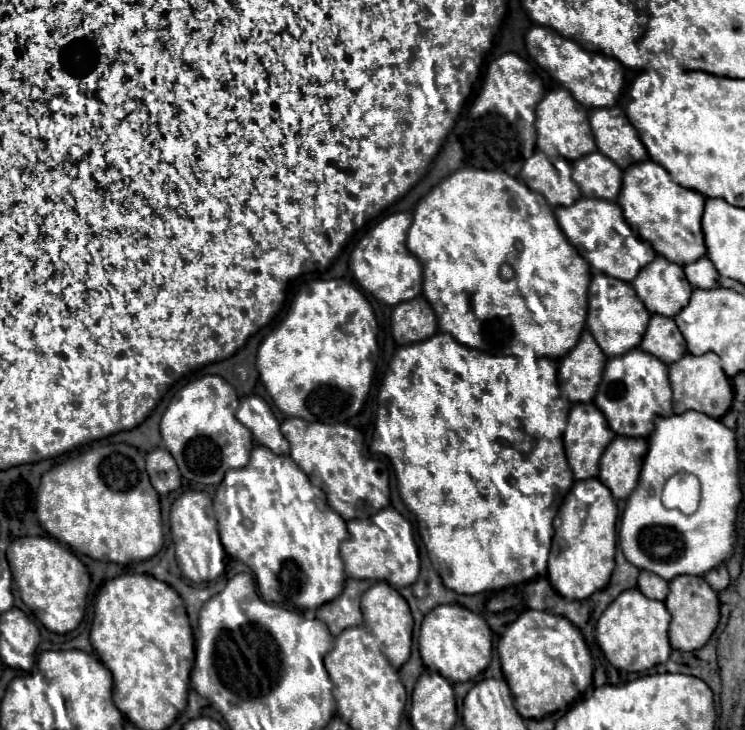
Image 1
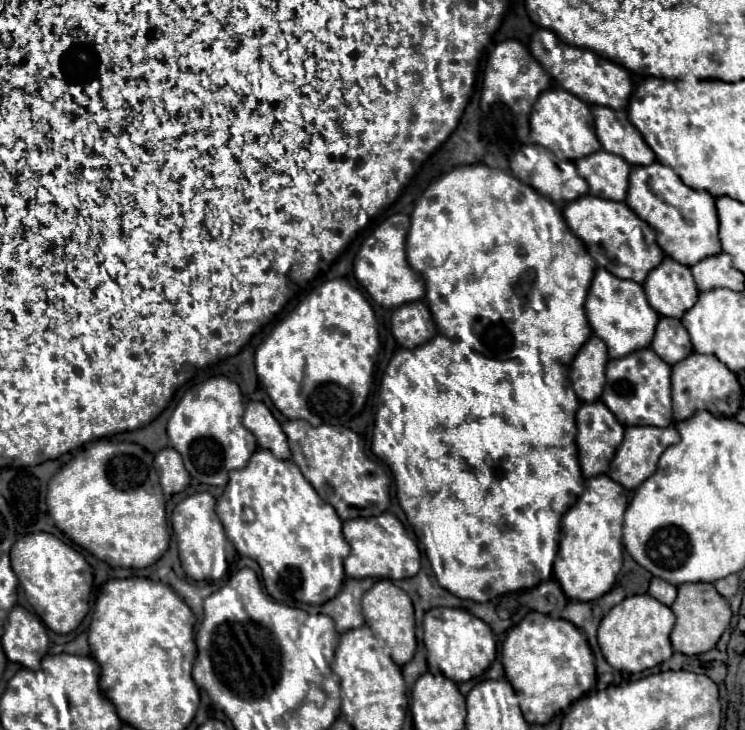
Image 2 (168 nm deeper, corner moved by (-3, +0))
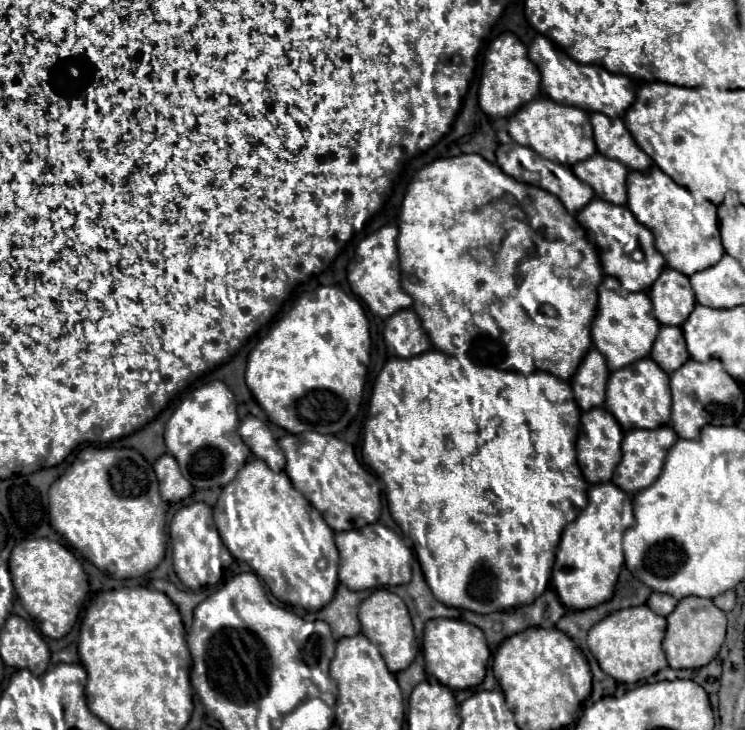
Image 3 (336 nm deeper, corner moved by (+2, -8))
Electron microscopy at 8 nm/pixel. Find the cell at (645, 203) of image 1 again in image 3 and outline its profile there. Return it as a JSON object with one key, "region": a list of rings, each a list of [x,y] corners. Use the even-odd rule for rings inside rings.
{"region":[[[651,166],[643,172],[631,170],[627,176],[627,208],[655,236],[657,250],[673,270],[691,276],[721,260],[725,254],[717,224],[717,206],[700,192],[689,192],[669,178],[661,168]]]}

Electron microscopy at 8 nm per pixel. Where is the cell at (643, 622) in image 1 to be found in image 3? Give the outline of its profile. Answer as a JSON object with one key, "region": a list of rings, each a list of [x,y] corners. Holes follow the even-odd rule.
{"region":[[[635,606],[625,608],[609,614],[601,622],[597,622],[587,636],[587,644],[597,658],[601,670],[623,684],[635,684],[639,680],[645,680],[659,670],[667,666],[665,652],[661,648],[661,642],[665,638],[667,620],[663,616],[657,616],[649,606]]]}

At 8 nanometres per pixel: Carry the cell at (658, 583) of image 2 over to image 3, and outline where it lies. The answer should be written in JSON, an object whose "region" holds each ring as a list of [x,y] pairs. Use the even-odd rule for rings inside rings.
{"region":[[[653,592],[647,600],[647,606],[657,612],[659,616],[669,616],[669,612],[673,612],[673,608],[677,606],[677,600],[669,594],[661,594],[661,592]]]}

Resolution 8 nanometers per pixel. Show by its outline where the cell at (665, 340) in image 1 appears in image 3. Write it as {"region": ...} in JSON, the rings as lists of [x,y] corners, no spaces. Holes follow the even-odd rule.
{"region":[[[661,326],[659,336],[657,336],[657,340],[653,344],[653,350],[651,350],[651,358],[667,374],[671,374],[677,368],[681,368],[681,364],[685,364],[689,360],[689,352],[687,352],[681,328]]]}

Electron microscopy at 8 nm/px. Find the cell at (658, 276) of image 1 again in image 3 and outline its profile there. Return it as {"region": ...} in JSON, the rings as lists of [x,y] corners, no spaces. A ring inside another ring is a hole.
{"region":[[[665,268],[649,290],[653,314],[661,324],[681,326],[695,308],[695,292],[689,278],[673,268]]]}

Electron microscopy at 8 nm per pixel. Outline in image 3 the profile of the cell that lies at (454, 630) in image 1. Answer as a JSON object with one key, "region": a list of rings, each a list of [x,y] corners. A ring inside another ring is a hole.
{"region":[[[433,618],[425,624],[423,636],[423,656],[425,656],[425,672],[435,676],[441,684],[451,690],[475,688],[485,678],[485,666],[491,657],[483,632],[467,622],[449,620],[449,618]]]}

